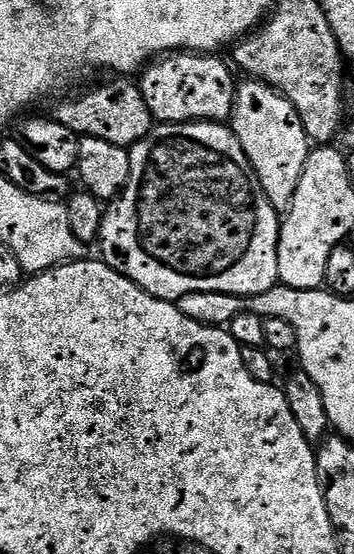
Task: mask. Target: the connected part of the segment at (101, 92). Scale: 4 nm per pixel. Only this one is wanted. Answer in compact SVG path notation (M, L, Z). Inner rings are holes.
M113 76L110 79L110 82L101 82L98 86L75 95L74 98L63 99L57 106L55 117L59 124L63 124L63 128L71 128L71 132L75 132L81 138L98 138L107 140L107 144L132 148L136 142L143 140L153 131L155 123L151 116L151 108L147 108L147 100L143 100L143 92L136 81L125 76Z

